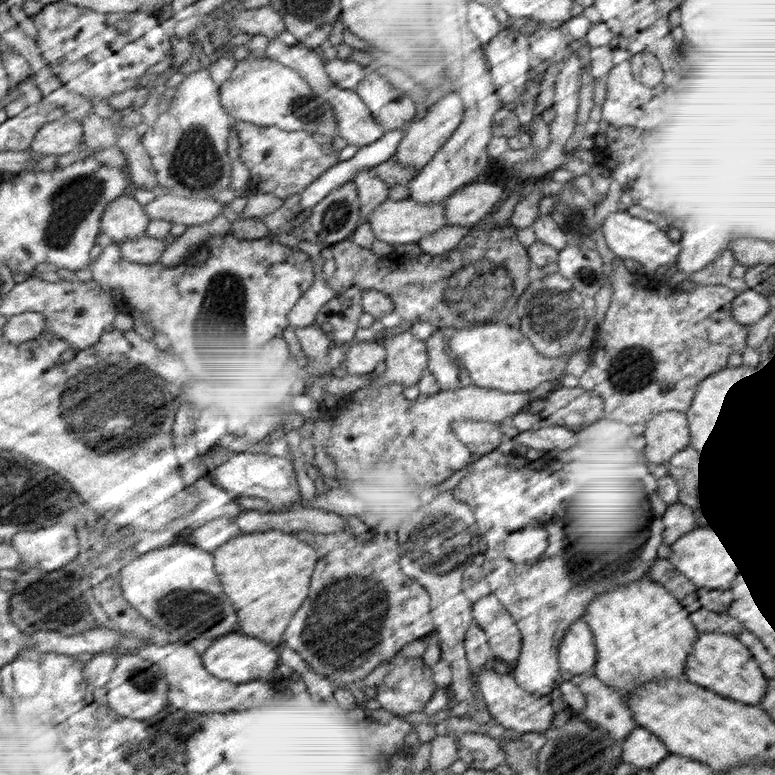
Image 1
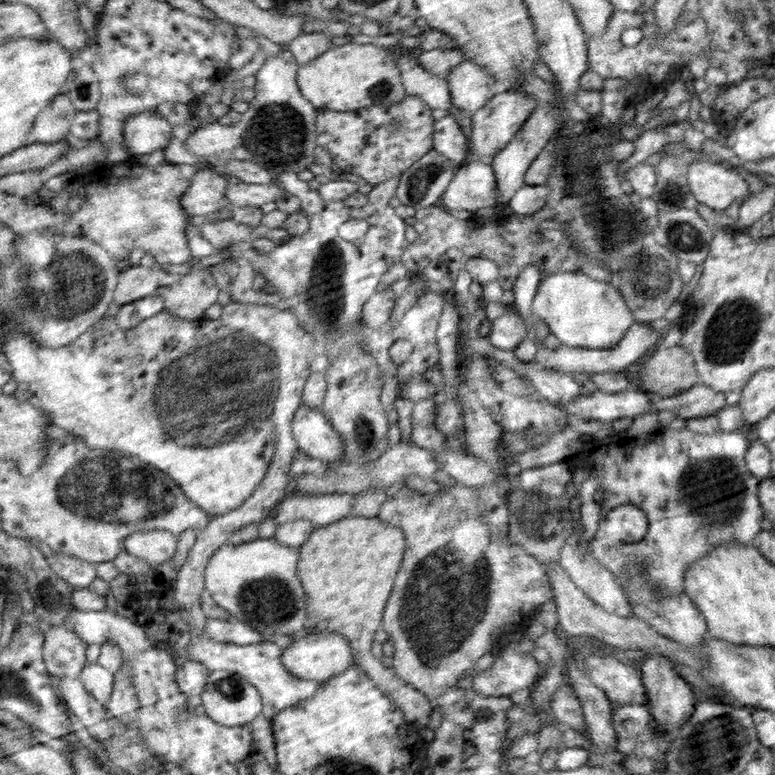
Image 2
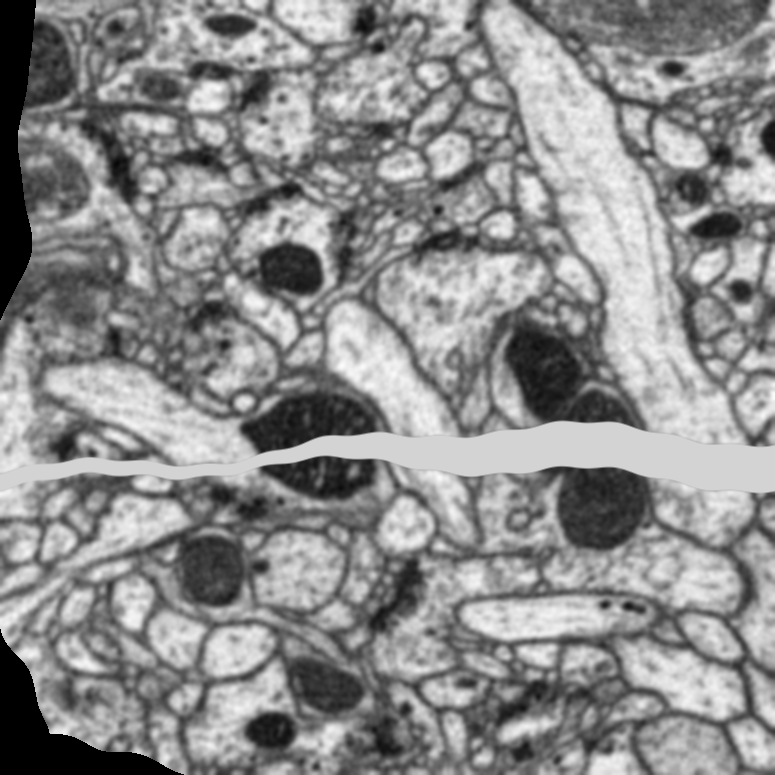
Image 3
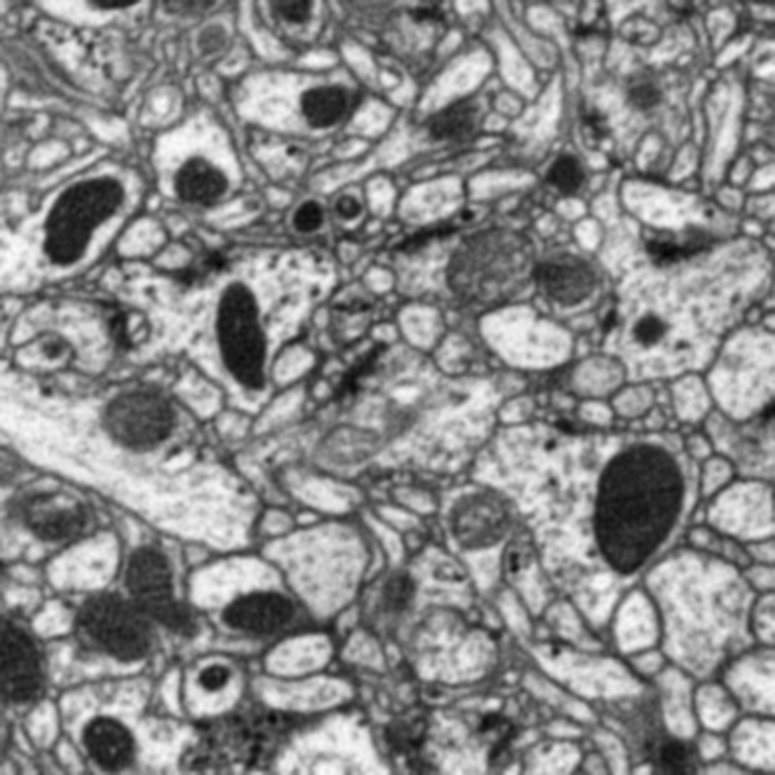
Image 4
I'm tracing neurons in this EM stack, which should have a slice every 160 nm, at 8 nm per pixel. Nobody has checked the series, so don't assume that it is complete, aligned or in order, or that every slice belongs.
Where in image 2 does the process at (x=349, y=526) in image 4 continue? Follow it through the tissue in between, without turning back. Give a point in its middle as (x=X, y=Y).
(x=349, y=569)

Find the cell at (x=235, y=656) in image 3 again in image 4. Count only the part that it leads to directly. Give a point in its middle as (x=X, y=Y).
(x=295, y=656)

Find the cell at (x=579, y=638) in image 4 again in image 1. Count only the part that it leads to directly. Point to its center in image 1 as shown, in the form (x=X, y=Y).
(x=504, y=637)

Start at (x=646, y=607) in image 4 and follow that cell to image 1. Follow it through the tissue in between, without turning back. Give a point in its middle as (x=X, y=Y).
(x=576, y=652)

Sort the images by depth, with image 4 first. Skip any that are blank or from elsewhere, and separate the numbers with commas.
4, 1, 2, 3

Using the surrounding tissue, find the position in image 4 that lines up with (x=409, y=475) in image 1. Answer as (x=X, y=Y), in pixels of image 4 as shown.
(x=441, y=457)

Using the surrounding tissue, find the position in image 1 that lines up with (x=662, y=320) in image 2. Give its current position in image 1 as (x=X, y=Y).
(x=567, y=357)

